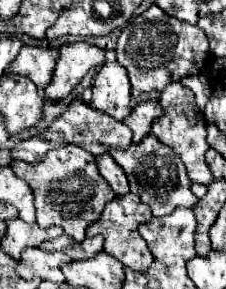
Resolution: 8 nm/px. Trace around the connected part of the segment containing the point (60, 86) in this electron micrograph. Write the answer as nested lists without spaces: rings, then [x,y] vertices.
[[[88,43],[62,45],[52,81],[44,89],[46,97],[50,99],[66,97],[90,69],[96,69],[100,63],[104,63],[104,57],[106,57],[106,49]]]

